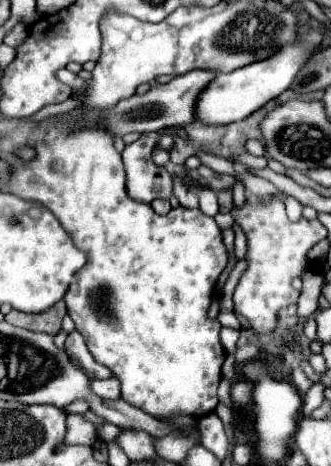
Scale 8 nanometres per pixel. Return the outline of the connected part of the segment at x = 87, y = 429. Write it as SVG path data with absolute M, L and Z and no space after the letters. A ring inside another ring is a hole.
M68 415L66 445L94 445L96 427L82 415Z

